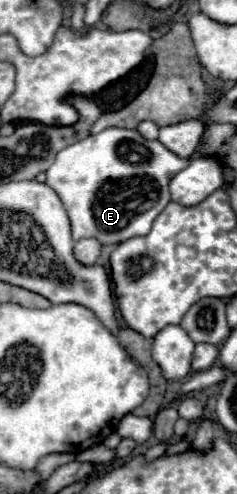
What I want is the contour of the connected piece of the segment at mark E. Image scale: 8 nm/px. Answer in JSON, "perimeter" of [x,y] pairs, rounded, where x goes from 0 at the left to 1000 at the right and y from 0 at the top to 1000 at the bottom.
{"perimeter":[[[447,259],[422,271],[363,275],[354,283],[295,291],[262,308],[245,308],[228,332],[194,344],[194,372],[245,393],[287,429],[312,490],[346,482],[405,482],[430,498],[473,498],[532,490],[565,478],[616,478],[641,466],[658,437],[717,409],[717,360],[743,356],[768,340],[785,340],[793,328],[802,324],[734,316],[667,283],[599,279],[582,263]]]}

